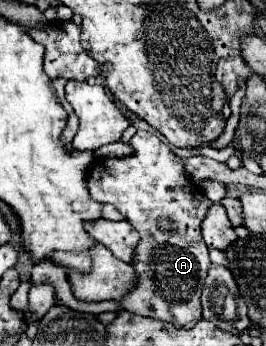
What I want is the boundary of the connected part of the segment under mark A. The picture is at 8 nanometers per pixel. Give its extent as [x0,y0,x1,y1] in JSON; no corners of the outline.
[88,130,212,328]

